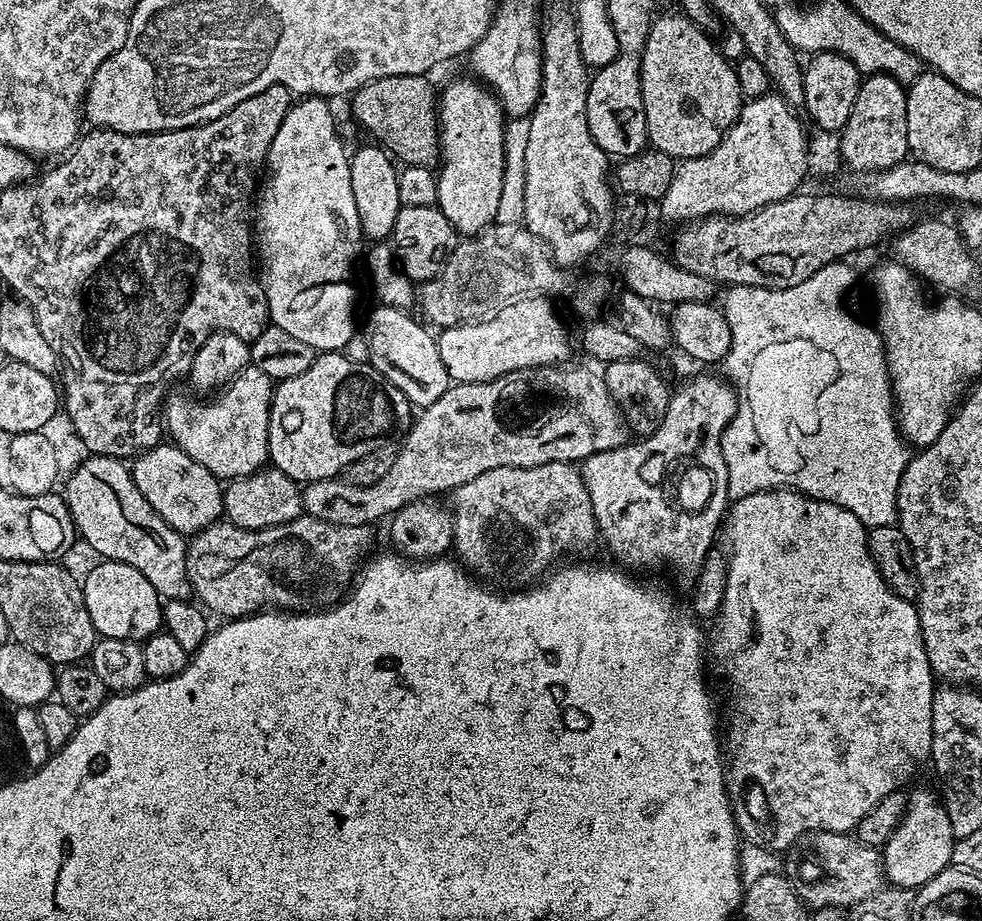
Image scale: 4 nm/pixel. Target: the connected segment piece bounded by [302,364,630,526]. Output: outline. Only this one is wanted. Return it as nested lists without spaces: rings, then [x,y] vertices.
[[[543,364],[537,368],[519,368],[513,372],[502,374],[490,382],[474,382],[473,384],[453,383],[450,388],[442,394],[436,402],[426,405],[422,411],[413,419],[410,431],[403,437],[404,445],[400,453],[392,456],[390,470],[382,477],[382,482],[374,482],[374,486],[354,486],[342,478],[330,480],[314,480],[305,483],[302,488],[304,498],[304,512],[307,515],[318,518],[322,522],[330,522],[334,526],[376,526],[380,519],[391,517],[402,506],[406,506],[414,500],[432,498],[436,492],[451,493],[458,486],[470,482],[470,478],[478,478],[478,474],[486,474],[486,470],[498,470],[502,466],[514,466],[515,468],[529,468],[530,466],[542,466],[546,462],[582,462],[590,454],[598,454],[606,450],[622,448],[630,440],[630,429],[620,415],[620,408],[614,402],[614,398],[608,393],[608,387],[604,385],[603,375],[591,372],[588,368],[564,368],[568,366],[557,366],[555,364]]]

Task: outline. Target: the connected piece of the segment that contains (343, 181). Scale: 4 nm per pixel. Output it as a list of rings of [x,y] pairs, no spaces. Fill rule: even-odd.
[[[311,95],[307,98],[300,98],[293,103],[291,110],[282,118],[282,126],[278,126],[278,134],[274,134],[274,142],[270,142],[270,150],[266,161],[267,171],[272,173],[263,181],[258,192],[258,207],[254,212],[254,248],[264,259],[264,272],[262,268],[262,283],[264,293],[268,299],[268,315],[271,323],[282,326],[286,334],[298,338],[301,342],[306,342],[306,346],[319,350],[321,353],[340,352],[350,342],[350,338],[357,331],[356,324],[352,321],[352,307],[356,304],[356,272],[352,267],[362,256],[360,250],[360,240],[362,233],[358,222],[358,206],[354,206],[354,186],[350,186],[350,152],[344,149],[342,141],[336,137],[336,120],[332,117],[332,112],[328,109],[327,99]]]

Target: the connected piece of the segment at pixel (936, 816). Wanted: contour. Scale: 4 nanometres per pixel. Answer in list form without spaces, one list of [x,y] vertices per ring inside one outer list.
[[[920,788],[909,793],[907,810],[895,828],[895,834],[882,849],[885,877],[893,887],[918,890],[930,878],[936,877],[942,869],[951,865],[953,846],[957,839],[943,801],[933,792]]]

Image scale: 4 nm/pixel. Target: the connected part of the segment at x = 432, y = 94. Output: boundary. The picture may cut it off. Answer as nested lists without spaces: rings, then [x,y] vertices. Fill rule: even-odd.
[[[427,75],[387,76],[363,84],[351,93],[352,116],[369,132],[373,141],[379,142],[401,165],[426,166],[435,169],[440,160],[440,126],[438,123],[438,92],[432,89]]]

